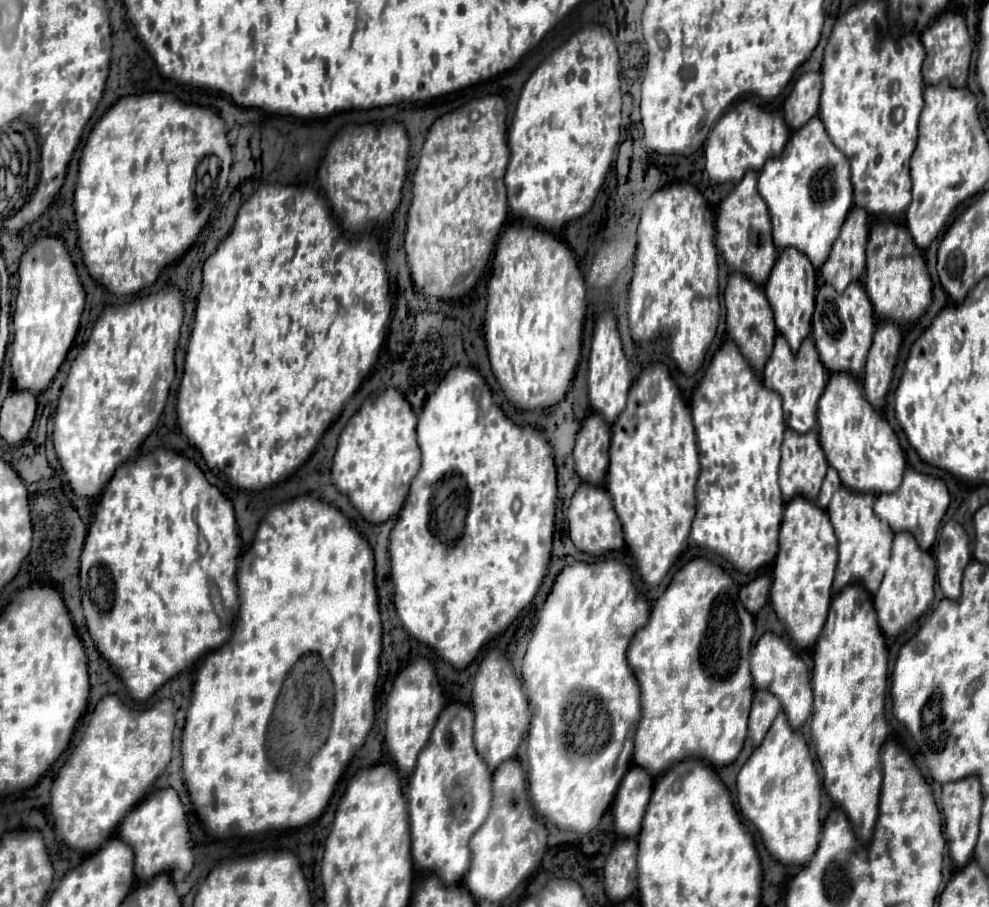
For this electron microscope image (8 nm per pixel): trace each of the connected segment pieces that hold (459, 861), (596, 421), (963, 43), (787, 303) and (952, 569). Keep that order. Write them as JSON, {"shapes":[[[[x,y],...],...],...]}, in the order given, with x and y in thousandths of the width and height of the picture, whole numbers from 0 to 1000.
{"shapes":[[[[456,775],[444,788],[444,795],[438,804],[434,821],[424,832],[422,846],[412,865],[414,899],[416,899],[416,923],[418,923],[418,949],[424,963],[440,960],[450,976],[468,976],[472,958],[476,958],[476,936],[474,927],[478,918],[488,910],[496,892],[496,850],[492,841],[480,830],[478,819],[478,786],[466,775]]],[[[600,455],[594,460],[583,477],[579,506],[581,506],[581,521],[587,530],[596,535],[610,535],[616,513],[616,486],[618,486],[618,471]]],[[[953,14],[937,34],[933,34],[931,45],[937,56],[937,63],[933,69],[935,94],[960,92],[962,96],[976,96],[980,69],[982,69],[982,58],[984,58],[984,43],[978,34],[974,19],[968,14]]],[[[792,275],[792,279],[788,279],[784,288],[780,305],[774,312],[774,325],[784,347],[786,367],[796,374],[802,389],[806,389],[812,374],[818,372],[820,350],[824,343],[824,319],[826,319],[826,299],[820,292],[820,288],[816,288],[816,283],[812,283],[812,279],[808,279],[806,275]]],[[[960,574],[953,579],[949,588],[949,596],[945,603],[945,616],[947,616],[947,636],[949,645],[958,660],[966,660],[972,654],[972,638],[974,627],[984,616],[980,590],[972,579],[966,574]]]]}

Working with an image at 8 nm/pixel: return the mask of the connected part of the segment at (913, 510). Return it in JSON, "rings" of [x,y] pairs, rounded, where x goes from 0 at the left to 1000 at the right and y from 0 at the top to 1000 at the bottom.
{"rings":[[[923,517],[915,519],[915,526],[907,537],[907,541],[903,541],[901,546],[889,546],[885,550],[887,570],[897,574],[903,588],[913,588],[913,585],[921,588],[933,607],[941,607],[941,603],[945,601],[947,583],[953,568],[958,566],[958,559],[960,559],[960,541],[956,533],[949,530],[947,526],[925,521]]]}

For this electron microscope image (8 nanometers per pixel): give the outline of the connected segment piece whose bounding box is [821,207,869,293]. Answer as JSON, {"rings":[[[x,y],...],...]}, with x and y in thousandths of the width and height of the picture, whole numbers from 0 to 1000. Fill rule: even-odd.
{"rings":[[[860,230],[850,257],[840,275],[836,290],[830,294],[830,308],[844,314],[848,323],[875,301],[875,270],[879,261],[879,237],[875,230]]]}

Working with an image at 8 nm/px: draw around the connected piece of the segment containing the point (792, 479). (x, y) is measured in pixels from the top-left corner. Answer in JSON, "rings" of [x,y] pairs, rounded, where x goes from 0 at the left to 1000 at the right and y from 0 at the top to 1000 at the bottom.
{"rings":[[[800,473],[794,475],[794,484],[790,491],[790,513],[788,513],[788,535],[790,535],[790,544],[792,544],[794,552],[800,552],[802,548],[826,552],[826,546],[832,535],[832,526],[834,526],[836,517],[838,517],[838,513],[836,513],[836,506],[832,502],[832,495],[828,491],[824,475],[814,477],[814,480],[808,480]]]}

